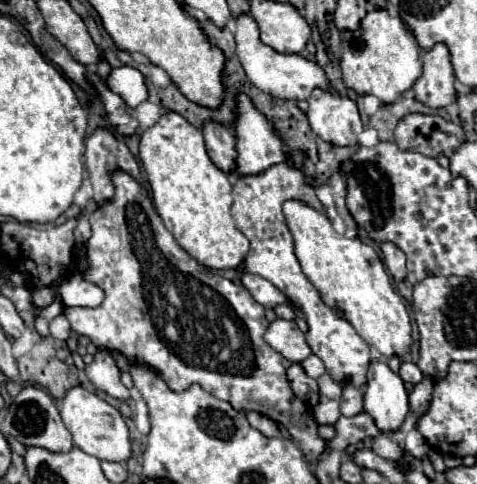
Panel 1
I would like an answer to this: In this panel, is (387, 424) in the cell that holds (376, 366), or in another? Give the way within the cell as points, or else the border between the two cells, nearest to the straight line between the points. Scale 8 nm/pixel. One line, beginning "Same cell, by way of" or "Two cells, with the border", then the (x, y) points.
Same cell, by way of (388, 398), (382, 416)

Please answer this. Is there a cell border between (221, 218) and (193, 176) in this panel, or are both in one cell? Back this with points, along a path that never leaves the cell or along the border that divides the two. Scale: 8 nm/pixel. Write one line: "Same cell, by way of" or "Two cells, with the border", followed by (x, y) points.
Same cell, by way of (204, 187)

